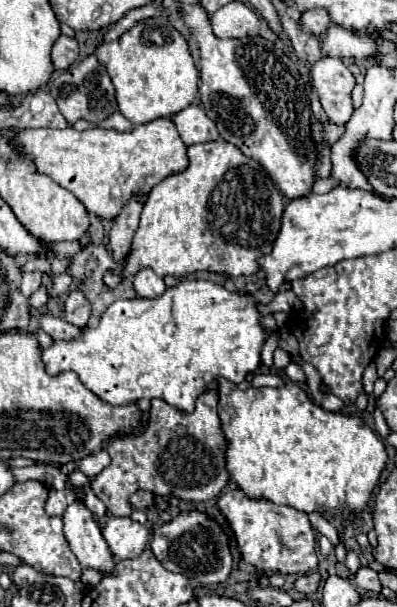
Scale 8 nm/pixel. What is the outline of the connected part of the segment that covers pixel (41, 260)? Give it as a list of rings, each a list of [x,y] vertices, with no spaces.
[[[40,256],[21,267],[23,272],[41,271],[52,278],[51,263],[46,256]]]

